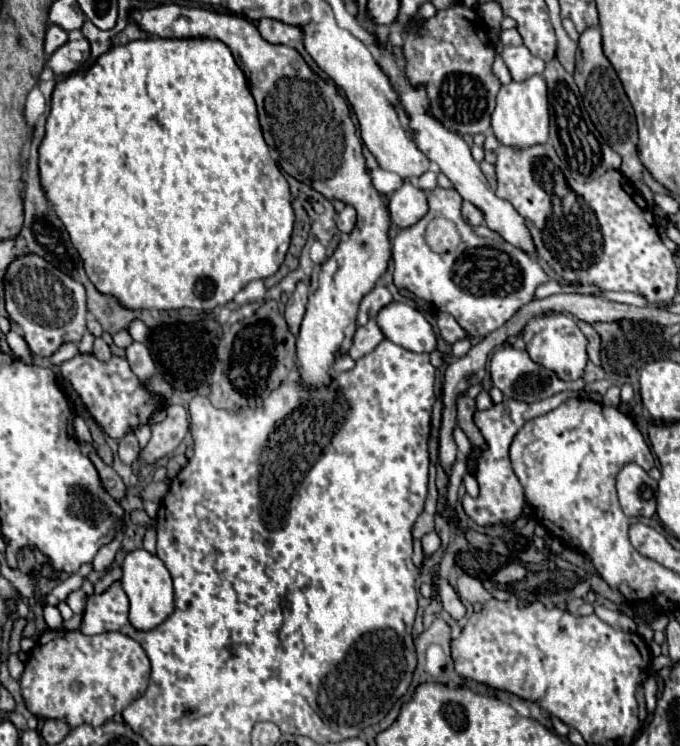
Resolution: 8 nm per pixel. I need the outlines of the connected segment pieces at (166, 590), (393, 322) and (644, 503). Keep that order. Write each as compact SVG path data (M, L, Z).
M135 550L125 556L121 586L129 598L129 622L141 632L157 628L173 612L173 584L165 564L147 550Z
M393 302L377 314L377 324L385 336L411 352L433 352L437 348L437 334L427 318L403 302Z
M625 464L617 474L619 504L627 516L647 516L655 514L657 482L637 464Z

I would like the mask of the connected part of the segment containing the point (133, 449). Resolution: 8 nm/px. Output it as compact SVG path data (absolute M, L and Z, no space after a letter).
M133 432L125 434L119 442L119 458L125 462L125 464L131 464L139 454L139 442L135 438Z

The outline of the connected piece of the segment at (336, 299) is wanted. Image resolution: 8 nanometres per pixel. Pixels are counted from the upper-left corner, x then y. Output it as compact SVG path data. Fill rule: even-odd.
M169 4L151 10L133 10L131 18L141 30L159 38L221 40L233 56L237 56L249 80L251 94L257 102L263 138L275 152L277 166L295 180L323 194L327 200L343 200L355 208L357 224L351 232L351 240L341 244L341 250L335 250L333 256L323 262L319 286L315 294L309 296L307 312L297 334L295 370L299 374L299 384L303 388L327 388L331 380L329 368L339 356L349 354L349 344L357 330L355 318L359 302L373 290L391 260L391 242L387 236L389 210L371 182L363 144L357 138L357 128L345 96L337 86L319 78L295 48L269 44L261 38L257 26L243 16Z

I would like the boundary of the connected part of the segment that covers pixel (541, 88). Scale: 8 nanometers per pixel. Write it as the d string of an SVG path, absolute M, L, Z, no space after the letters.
M531 76L525 82L509 82L497 94L497 106L491 116L491 128L495 138L513 148L529 148L533 144L545 144L550 126L547 84L541 76Z

